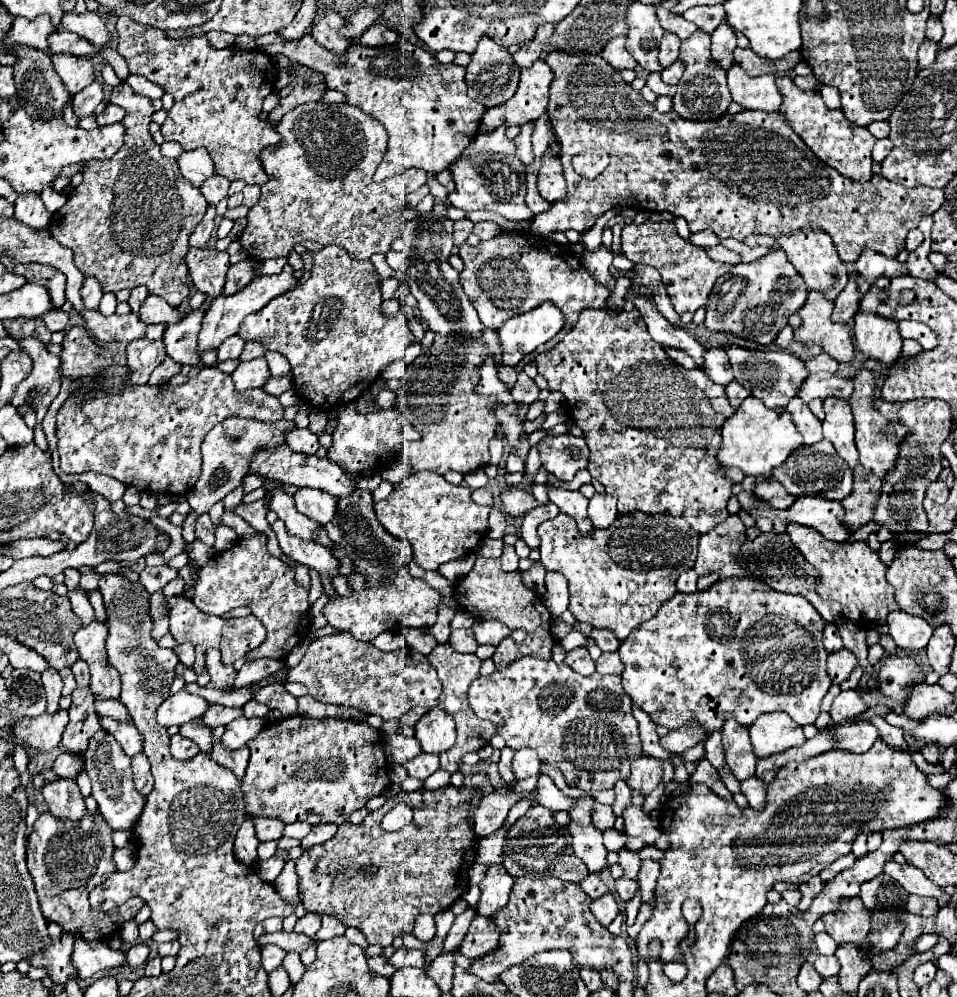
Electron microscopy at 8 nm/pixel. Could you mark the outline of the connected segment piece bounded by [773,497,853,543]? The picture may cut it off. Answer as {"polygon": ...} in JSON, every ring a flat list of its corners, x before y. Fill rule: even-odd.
{"polygon":[[799,497,793,503,793,509,777,511,773,509,773,519,787,519,799,525,815,527,829,541,847,541,851,529,845,525,845,509,839,501,825,501,823,497]]}

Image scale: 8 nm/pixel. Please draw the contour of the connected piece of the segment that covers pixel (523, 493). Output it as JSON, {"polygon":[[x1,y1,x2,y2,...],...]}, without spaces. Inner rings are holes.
{"polygon":[[507,487,501,491,501,503,503,503,503,513,511,517,523,517,531,509,539,507,537,499,527,491,519,487]]}

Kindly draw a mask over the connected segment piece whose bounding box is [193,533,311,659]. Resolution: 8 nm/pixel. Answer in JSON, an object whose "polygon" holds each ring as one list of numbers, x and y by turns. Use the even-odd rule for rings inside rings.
{"polygon":[[263,533,251,539,237,539,231,549,215,553,207,565,199,569,193,603,207,615,223,615,233,607,247,605,267,627,267,639,257,651,249,655,249,659,283,659,297,643,307,637,311,629,307,613,307,589,297,585,295,571,289,565,267,551]]}

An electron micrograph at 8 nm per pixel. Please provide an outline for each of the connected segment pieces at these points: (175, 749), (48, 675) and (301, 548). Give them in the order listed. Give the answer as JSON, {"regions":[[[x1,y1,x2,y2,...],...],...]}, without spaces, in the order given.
{"regions":[[[173,735,171,737,171,755,175,759,181,759,181,761,187,761,187,759,193,759,195,755,199,753,199,747,195,741,183,737,183,735]],[[53,667,43,671,41,679,43,679,43,685,45,685,45,693,47,693,47,711,53,713,53,711,59,709,59,697,61,697,63,681,61,681,59,673]],[[279,525,279,547,285,555,293,557,301,565,315,569,319,575,337,575,337,559,329,553,329,549,315,541,305,541,301,537,289,535,283,525]]]}

